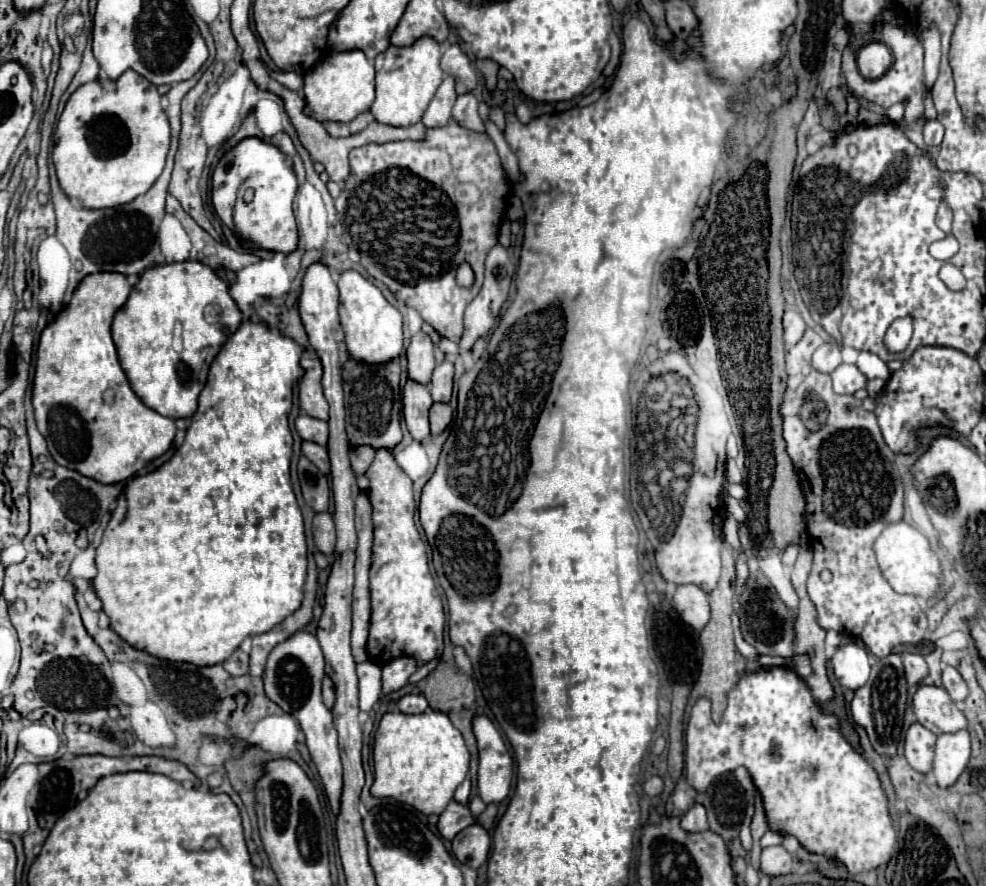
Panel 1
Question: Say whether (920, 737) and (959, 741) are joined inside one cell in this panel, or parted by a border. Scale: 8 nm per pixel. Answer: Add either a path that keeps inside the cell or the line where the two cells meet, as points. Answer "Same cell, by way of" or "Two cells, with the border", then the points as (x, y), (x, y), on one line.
Two cells, with the border (932, 770), (934, 746), (938, 736)

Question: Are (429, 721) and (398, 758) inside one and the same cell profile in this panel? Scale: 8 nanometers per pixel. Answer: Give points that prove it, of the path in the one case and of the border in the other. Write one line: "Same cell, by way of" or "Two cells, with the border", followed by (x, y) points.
Same cell, by way of (414, 741)

